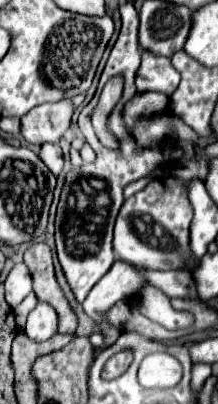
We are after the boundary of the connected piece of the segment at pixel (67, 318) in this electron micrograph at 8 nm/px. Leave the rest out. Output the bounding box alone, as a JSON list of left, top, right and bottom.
[23,243,77,335]

